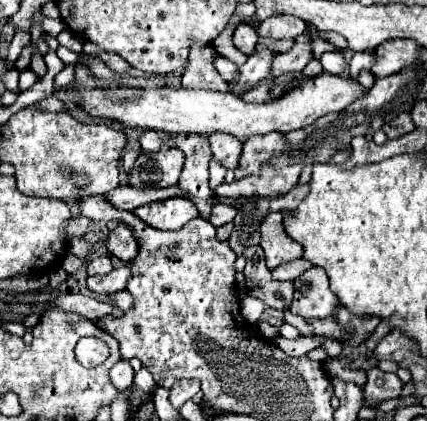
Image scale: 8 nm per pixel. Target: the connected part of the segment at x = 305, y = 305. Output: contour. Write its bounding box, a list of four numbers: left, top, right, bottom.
[289,267,339,319]

